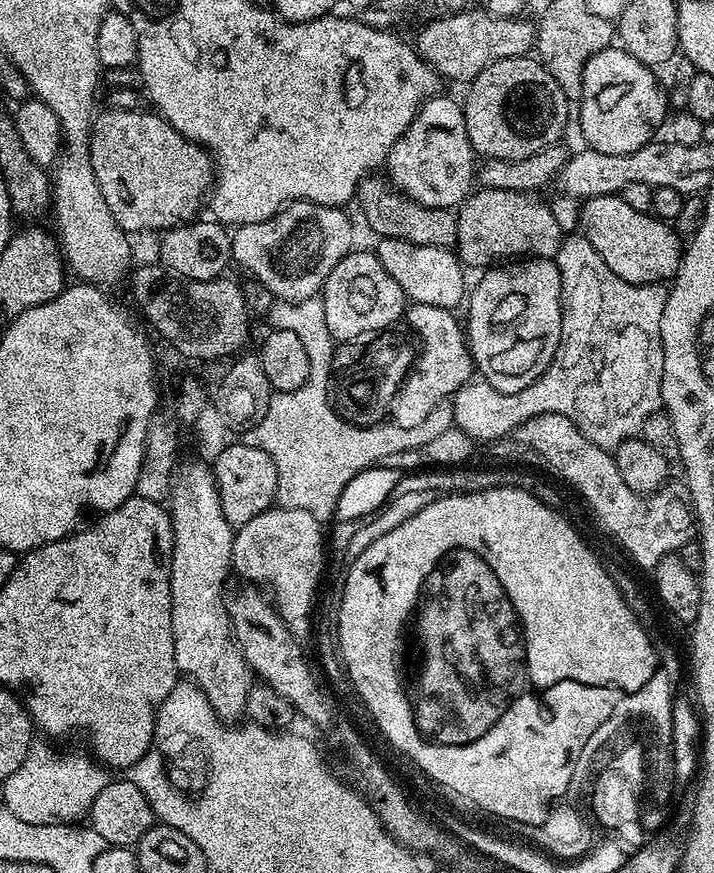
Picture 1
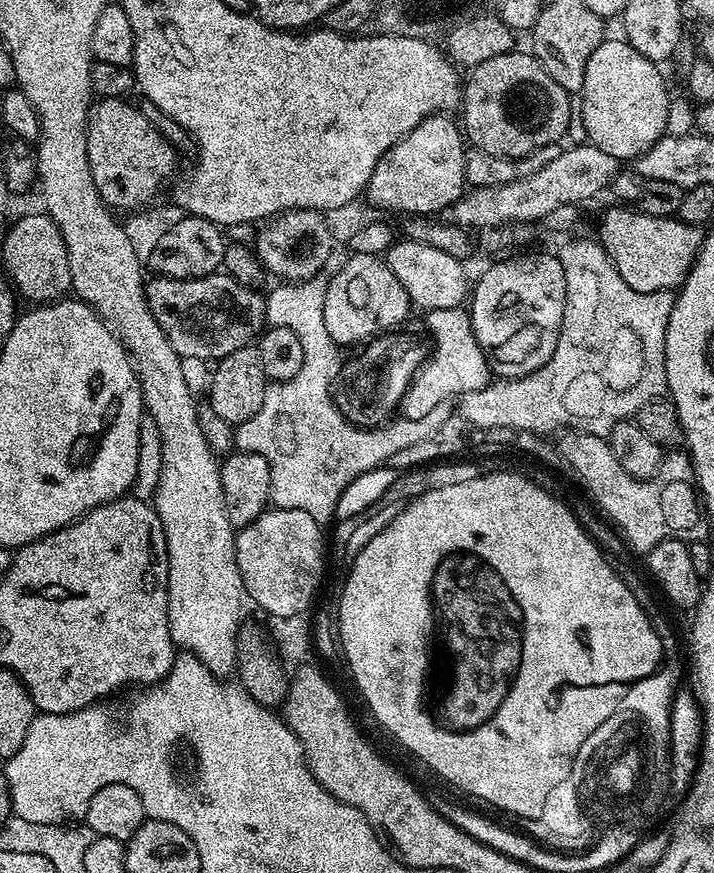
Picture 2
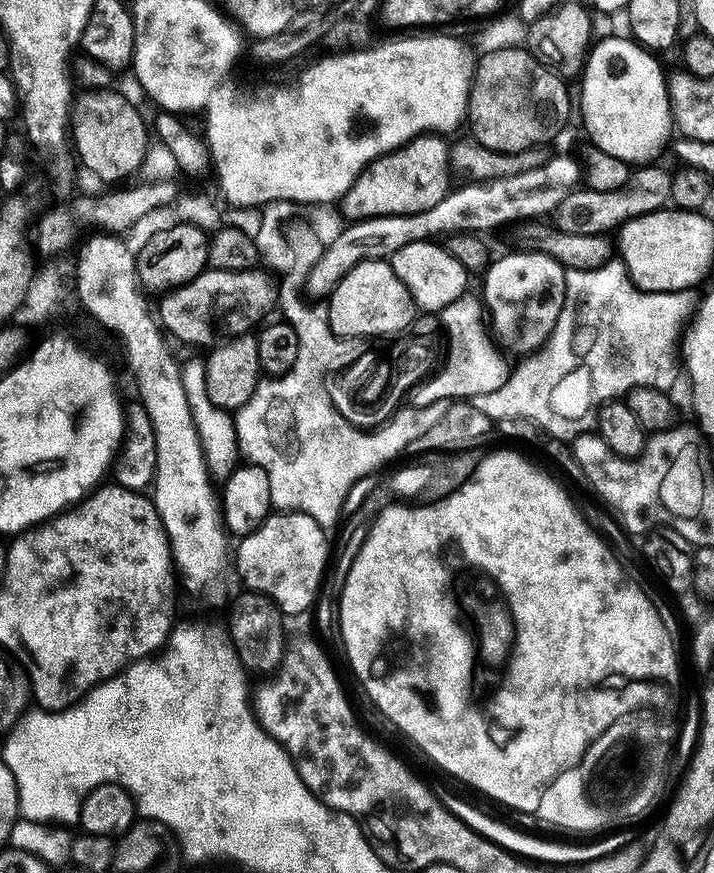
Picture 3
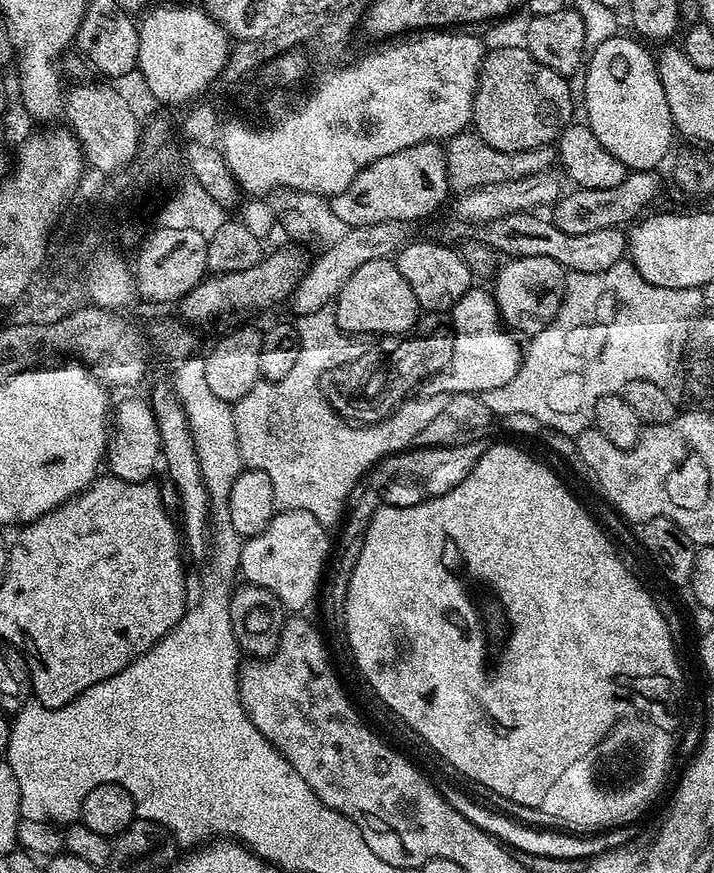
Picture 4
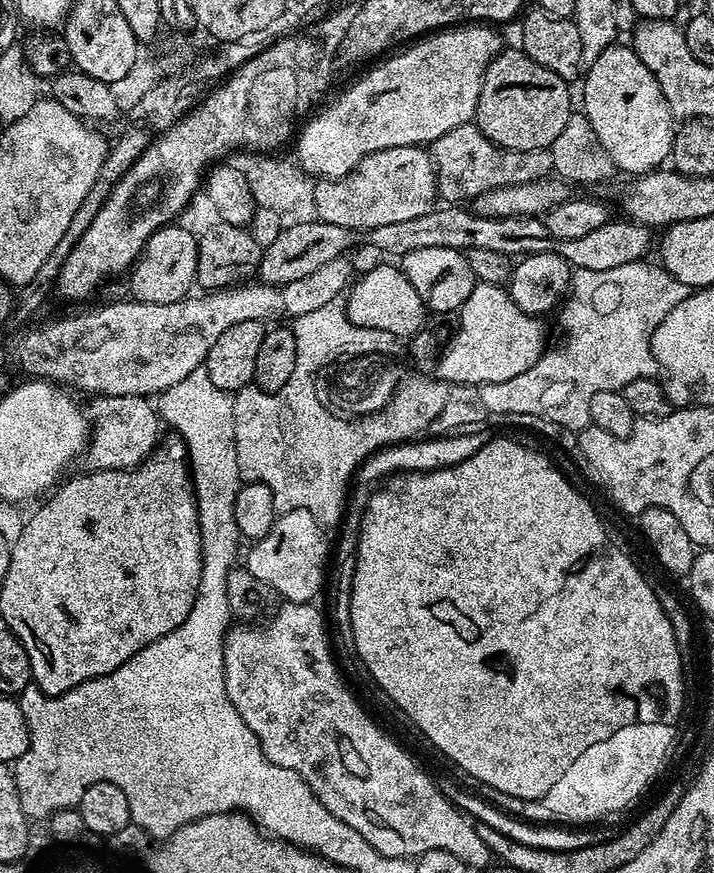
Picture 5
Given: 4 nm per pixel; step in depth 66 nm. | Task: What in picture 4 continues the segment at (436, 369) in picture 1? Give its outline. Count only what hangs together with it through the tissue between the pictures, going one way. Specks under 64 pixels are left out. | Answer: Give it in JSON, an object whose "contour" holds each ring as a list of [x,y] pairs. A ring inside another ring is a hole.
{"contour":[[[487,287],[469,288],[450,310],[452,332],[456,337],[452,340],[452,348],[450,344],[450,359],[447,361],[446,370],[431,377],[430,384],[433,384],[432,388],[437,393],[481,394],[506,386],[514,378],[514,374],[518,374],[522,359],[522,344],[515,340],[517,337],[502,323],[495,295],[484,288]]]}

